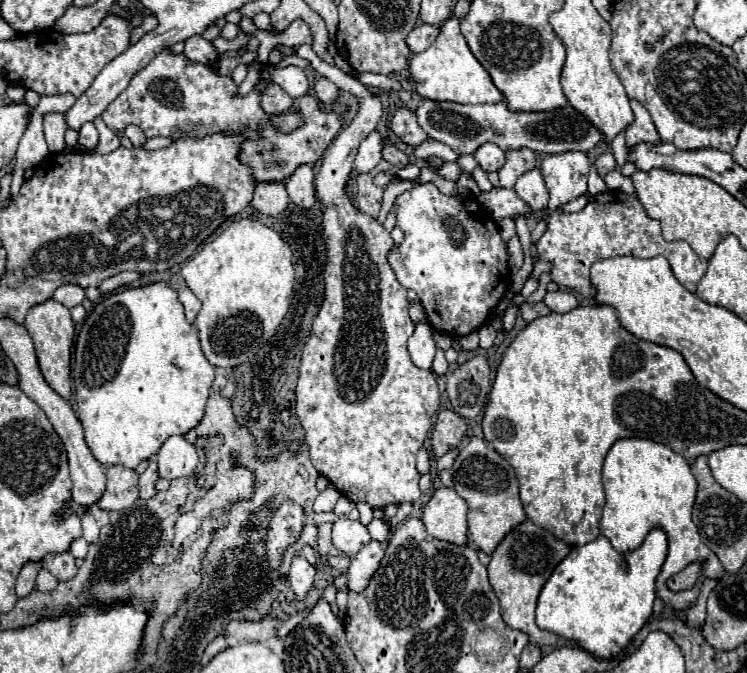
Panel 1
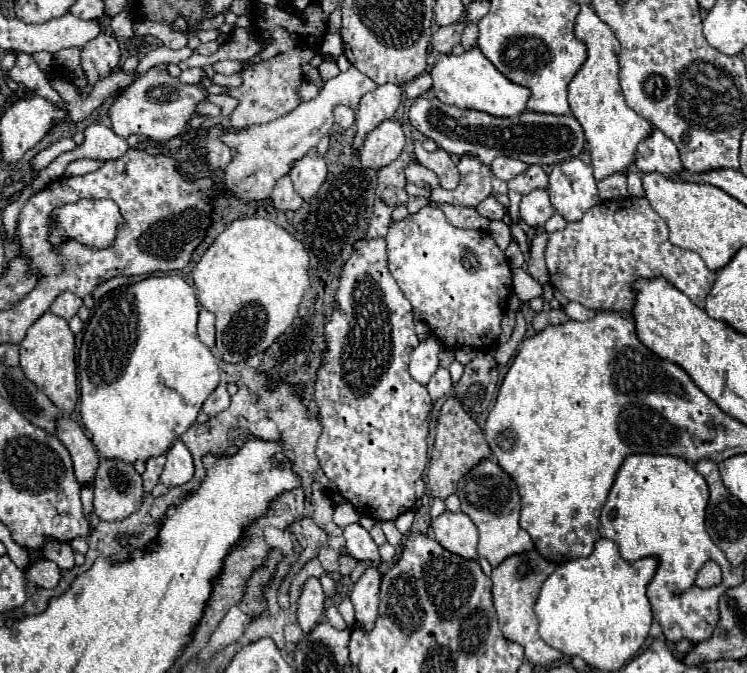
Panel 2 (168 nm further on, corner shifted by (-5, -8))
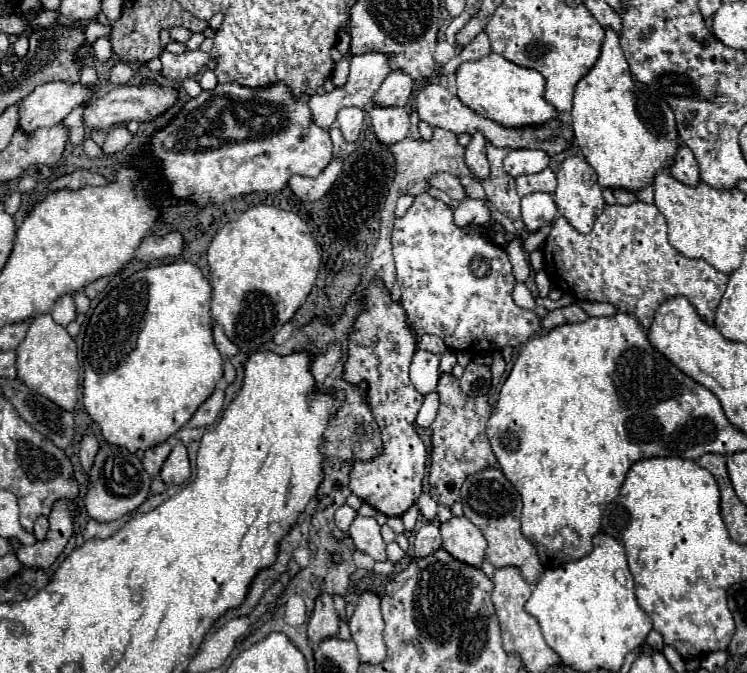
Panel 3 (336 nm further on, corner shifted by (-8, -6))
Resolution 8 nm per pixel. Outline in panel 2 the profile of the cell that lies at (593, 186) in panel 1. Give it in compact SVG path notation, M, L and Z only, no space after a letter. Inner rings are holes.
M581 4L581 12L575 18L575 36L587 46L587 60L569 82L569 106L573 116L583 126L595 180L603 180L613 172L627 170L627 166L635 160L637 144L649 136L653 126L627 106L617 78L617 54L621 50L619 40L589 4Z

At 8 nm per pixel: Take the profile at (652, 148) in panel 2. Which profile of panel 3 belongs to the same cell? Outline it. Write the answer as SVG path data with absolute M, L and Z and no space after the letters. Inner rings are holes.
M686 146L678 148L676 160L670 166L670 174L676 180L680 180L680 182L684 182L688 186L698 186L700 184L700 166L698 166L698 162L696 162L690 148L686 148Z

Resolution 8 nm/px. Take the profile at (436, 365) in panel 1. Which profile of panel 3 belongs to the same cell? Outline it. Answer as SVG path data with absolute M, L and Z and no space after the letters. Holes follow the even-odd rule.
M430 392L430 394L426 394L424 404L422 404L422 408L420 408L418 416L416 416L416 424L420 428L428 428L430 422L436 418L436 412L438 412L438 394Z

